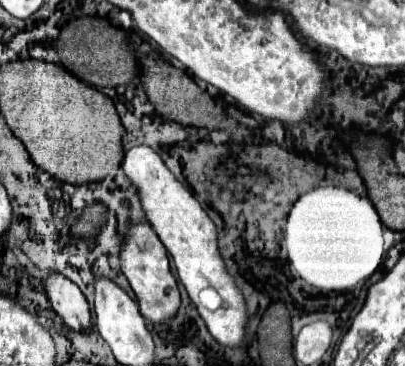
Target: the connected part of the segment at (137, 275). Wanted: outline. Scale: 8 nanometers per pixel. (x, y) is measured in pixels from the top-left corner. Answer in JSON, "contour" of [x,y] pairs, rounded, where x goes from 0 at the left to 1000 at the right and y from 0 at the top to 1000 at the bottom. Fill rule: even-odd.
{"contour":[[[343,609],[314,626],[314,653],[299,675],[299,740],[309,746],[338,828],[343,828],[343,850],[358,872],[368,872],[373,883],[412,883],[417,872],[427,872],[447,839],[447,806],[442,806],[442,784],[432,757],[422,751],[417,735],[417,708],[412,708],[412,686],[402,680],[402,664],[393,658],[388,637],[373,626],[368,609]]]}

